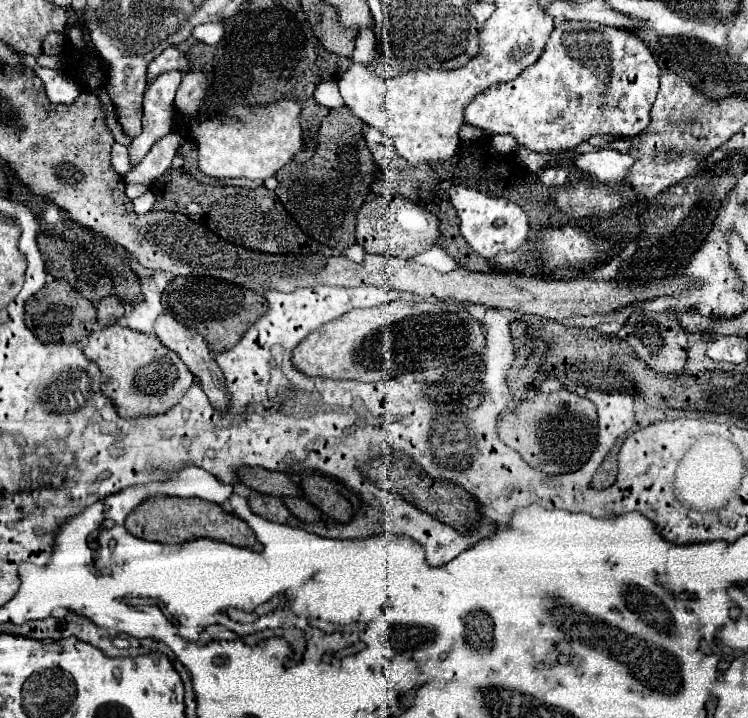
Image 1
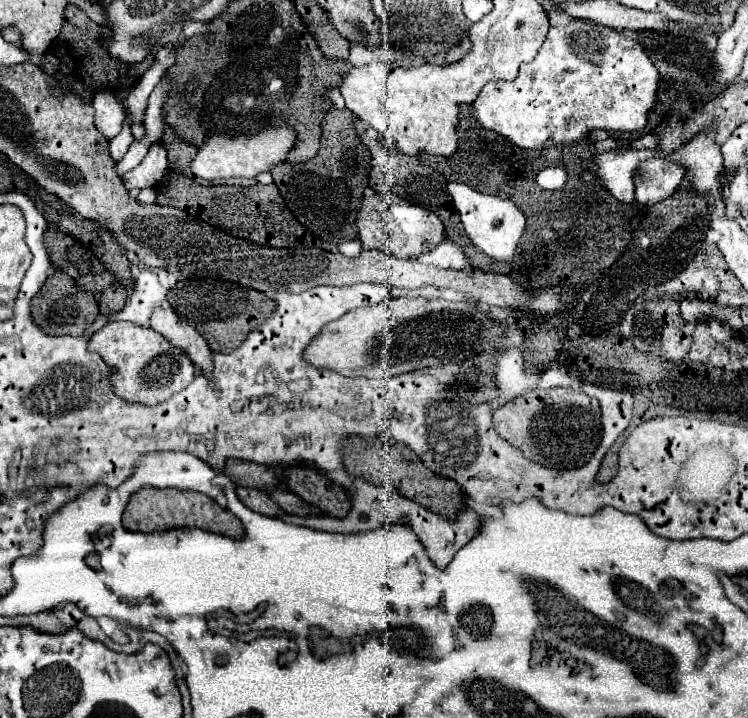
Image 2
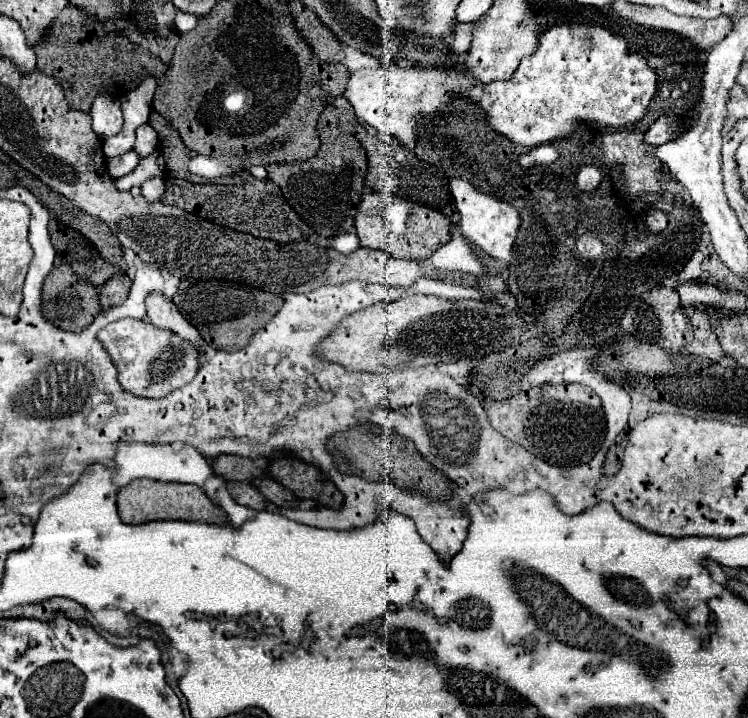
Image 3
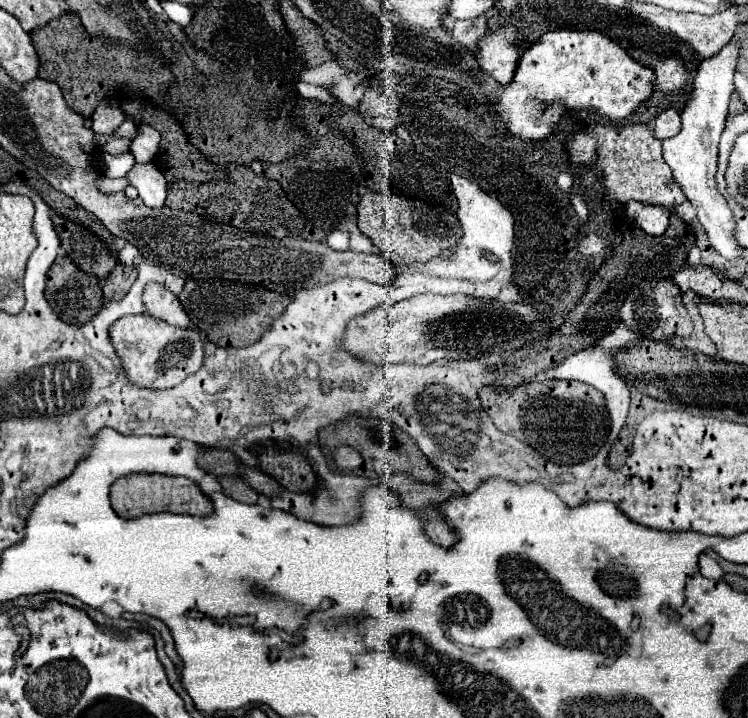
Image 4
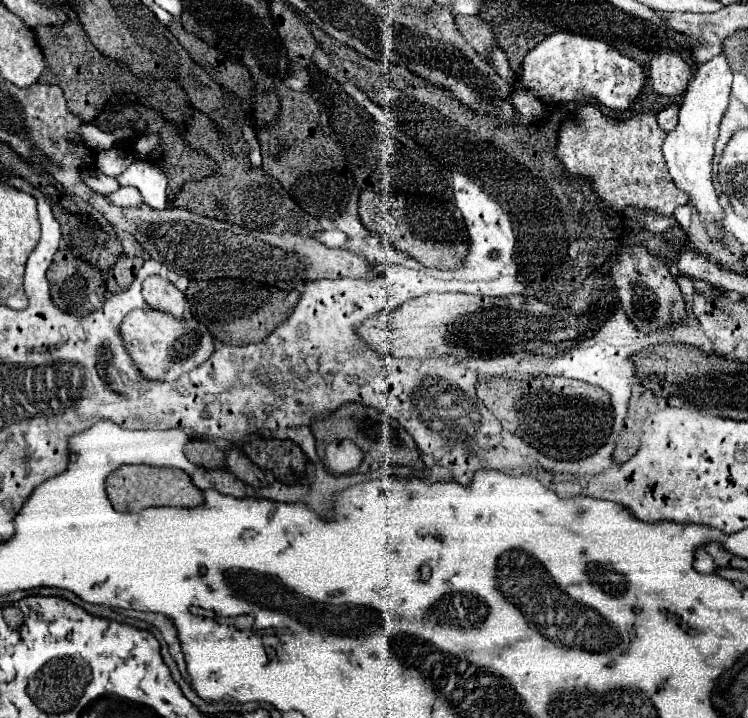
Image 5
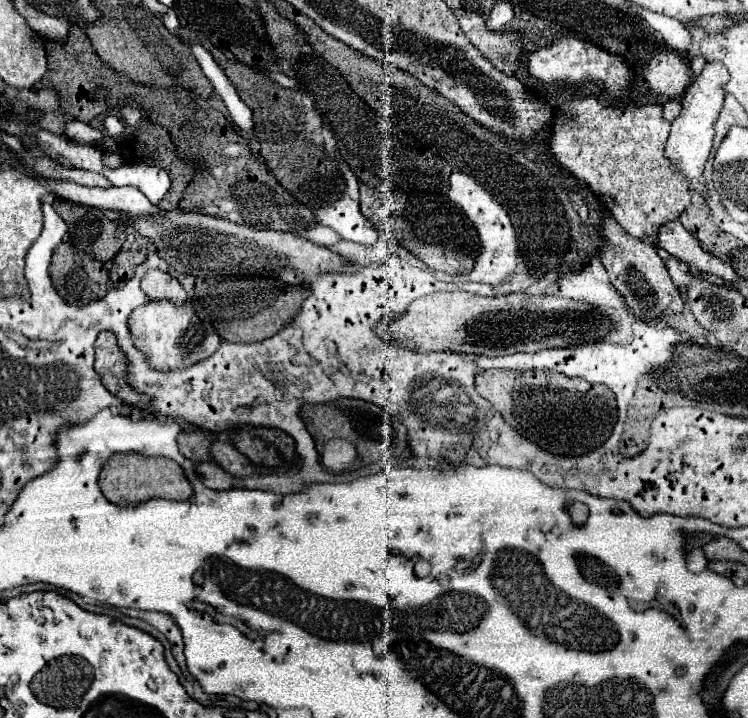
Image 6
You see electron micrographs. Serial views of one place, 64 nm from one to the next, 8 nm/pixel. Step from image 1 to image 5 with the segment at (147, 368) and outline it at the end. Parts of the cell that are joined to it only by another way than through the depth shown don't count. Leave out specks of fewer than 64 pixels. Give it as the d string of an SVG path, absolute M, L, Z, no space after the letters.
M152 308L132 310L120 324L120 336L124 340L126 352L132 356L132 362L136 364L140 374L150 380L162 380L162 382L178 380L182 374L206 362L214 352L212 336L208 334L206 328L200 330L194 318L190 322L174 320L172 316L156 312Z

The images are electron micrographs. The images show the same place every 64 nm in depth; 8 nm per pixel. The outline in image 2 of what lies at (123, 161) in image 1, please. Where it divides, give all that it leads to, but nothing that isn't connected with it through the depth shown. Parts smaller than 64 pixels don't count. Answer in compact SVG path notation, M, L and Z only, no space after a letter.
M124 124L122 132L120 132L116 138L110 140L110 156L114 158L114 162L120 162L122 156L126 154L126 150L128 150L128 146L132 144L134 138L132 138L130 134L132 134L132 132L130 132L130 126Z

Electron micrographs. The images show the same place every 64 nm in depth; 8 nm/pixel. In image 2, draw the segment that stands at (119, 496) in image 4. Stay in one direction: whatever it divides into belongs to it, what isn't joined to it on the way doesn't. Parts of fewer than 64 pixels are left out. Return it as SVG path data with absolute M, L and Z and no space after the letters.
M142 488L132 496L122 524L128 530L138 532L166 532L168 528L200 528L206 532L216 532L234 540L244 538L244 528L240 520L230 512L220 508L212 498L198 492L178 492L178 490L158 490L158 488Z

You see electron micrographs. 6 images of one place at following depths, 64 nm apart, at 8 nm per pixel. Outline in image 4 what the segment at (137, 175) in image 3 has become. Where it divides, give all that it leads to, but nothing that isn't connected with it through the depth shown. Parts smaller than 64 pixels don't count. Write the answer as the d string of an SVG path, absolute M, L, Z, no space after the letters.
M102 178L100 180L100 190L102 192L118 192L118 190L124 190L128 186L128 178L118 178L118 180L112 180L112 178Z

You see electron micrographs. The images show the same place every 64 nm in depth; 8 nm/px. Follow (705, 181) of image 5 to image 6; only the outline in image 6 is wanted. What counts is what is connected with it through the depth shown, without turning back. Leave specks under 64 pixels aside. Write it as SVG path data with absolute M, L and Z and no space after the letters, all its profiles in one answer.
M708 62L704 66L704 70L700 72L700 76L694 78L694 82L686 88L684 98L682 98L682 110L680 116L672 122L672 130L670 136L666 140L666 158L670 160L670 164L684 174L688 188L696 194L700 194L702 198L706 198L708 194L708 186L706 186L706 178L704 178L704 166L706 160L710 156L712 150L712 140L714 140L714 122L722 110L724 104L724 86L730 80L730 74L726 70L726 66L722 62Z

